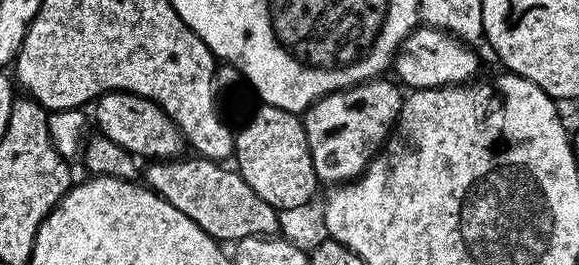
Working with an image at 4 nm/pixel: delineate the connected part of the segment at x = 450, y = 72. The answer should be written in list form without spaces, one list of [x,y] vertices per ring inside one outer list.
[[[420,25],[406,37],[398,52],[394,54],[392,73],[395,73],[393,76],[410,91],[441,89],[444,85],[466,83],[477,78],[474,76],[478,73],[478,57],[471,49],[473,48],[469,44],[447,30]]]

